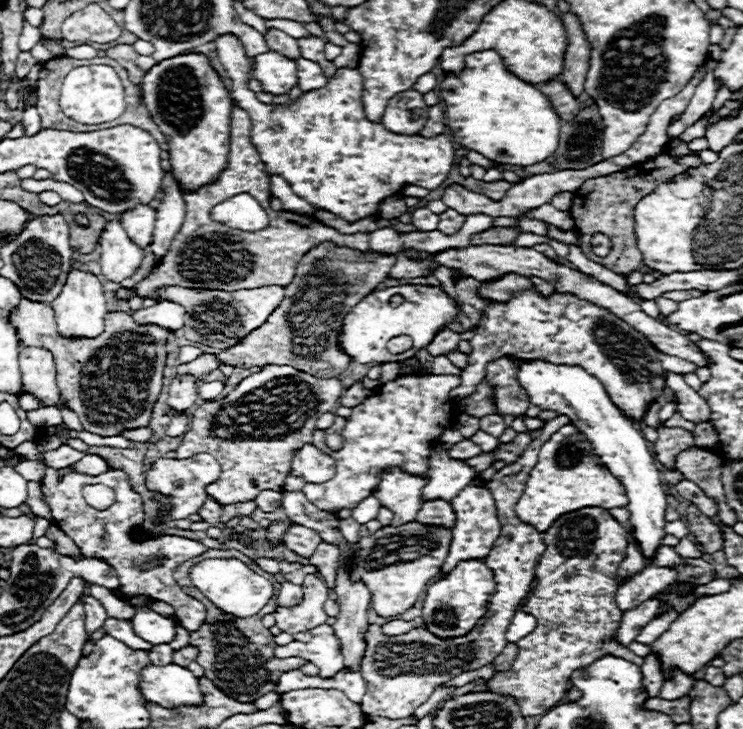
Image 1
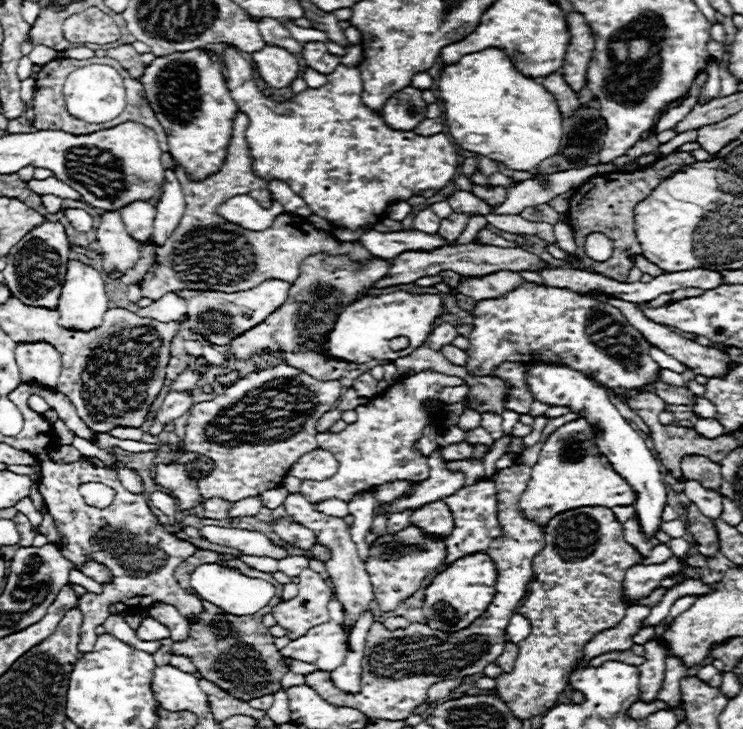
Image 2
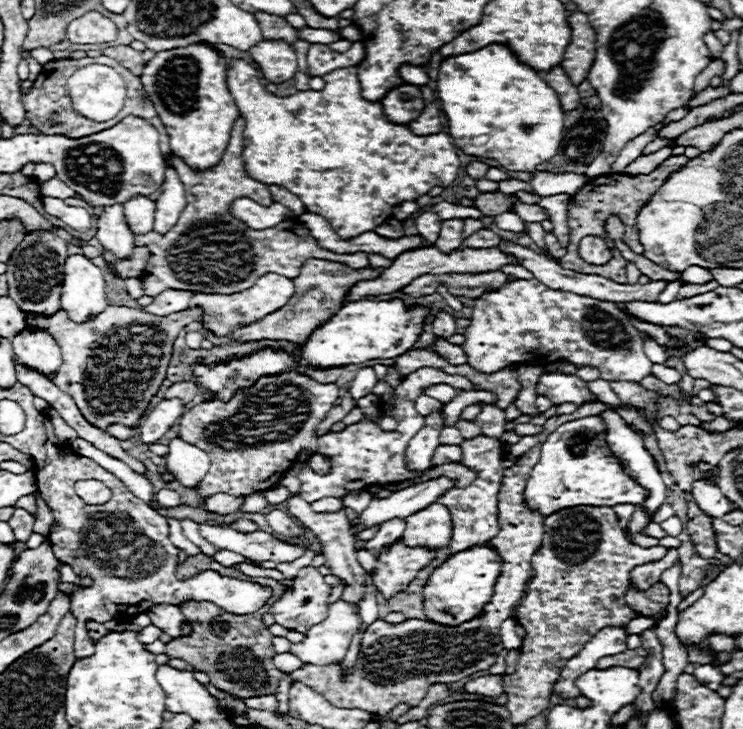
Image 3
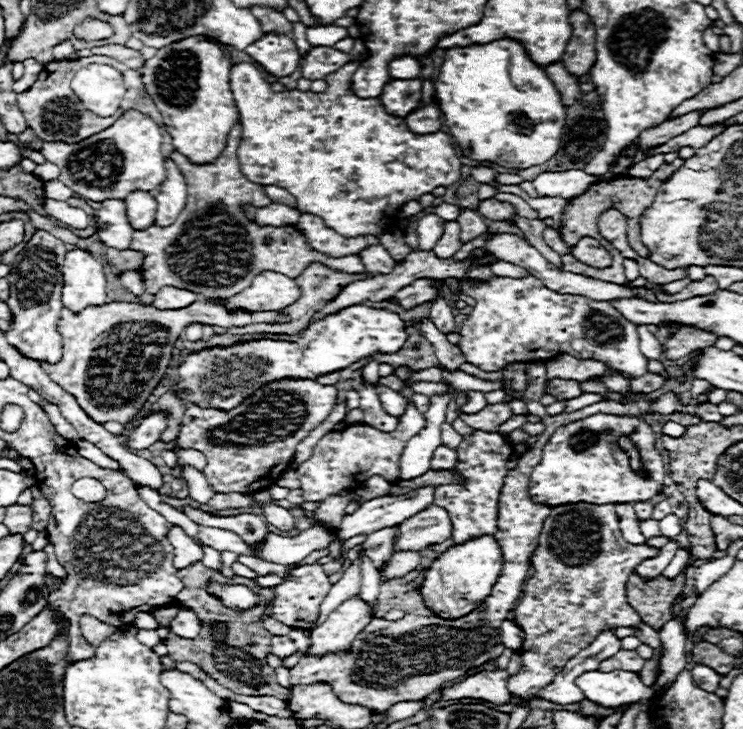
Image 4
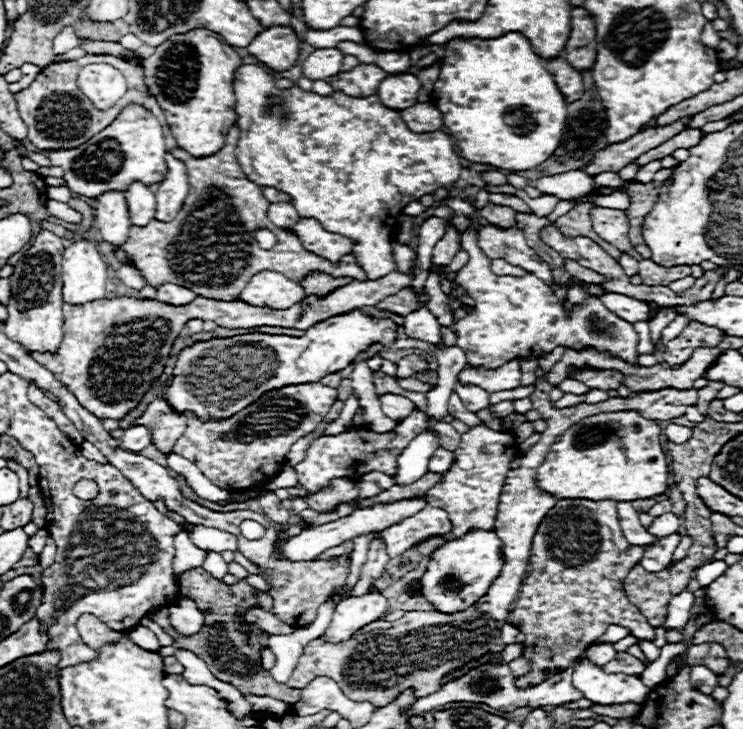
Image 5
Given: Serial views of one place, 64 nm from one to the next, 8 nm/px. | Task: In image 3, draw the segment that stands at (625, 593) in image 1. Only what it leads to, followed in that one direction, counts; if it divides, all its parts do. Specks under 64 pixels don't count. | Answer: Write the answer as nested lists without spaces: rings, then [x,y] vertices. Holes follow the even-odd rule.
[[[668,550],[668,556],[664,556],[658,562],[648,562],[640,564],[630,572],[630,584],[636,586],[638,590],[648,590],[656,582],[660,582],[660,576],[664,570],[674,566],[678,560],[678,550]]]

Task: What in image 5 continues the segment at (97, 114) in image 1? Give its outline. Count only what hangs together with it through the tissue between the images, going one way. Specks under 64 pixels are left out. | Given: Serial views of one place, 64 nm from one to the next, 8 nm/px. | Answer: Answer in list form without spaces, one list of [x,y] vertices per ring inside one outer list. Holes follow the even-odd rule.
[[[88,64],[79,73],[77,87],[98,110],[112,108],[126,94],[126,78],[118,78],[118,72],[110,72],[110,66]]]

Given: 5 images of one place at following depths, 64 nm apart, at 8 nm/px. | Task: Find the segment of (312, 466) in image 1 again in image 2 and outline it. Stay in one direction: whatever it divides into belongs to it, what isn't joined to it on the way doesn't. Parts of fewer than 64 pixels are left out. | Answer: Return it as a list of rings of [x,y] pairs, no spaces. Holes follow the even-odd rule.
[[[316,448],[312,452],[302,454],[290,468],[290,474],[302,480],[326,480],[336,474],[336,468],[336,458],[330,452]]]

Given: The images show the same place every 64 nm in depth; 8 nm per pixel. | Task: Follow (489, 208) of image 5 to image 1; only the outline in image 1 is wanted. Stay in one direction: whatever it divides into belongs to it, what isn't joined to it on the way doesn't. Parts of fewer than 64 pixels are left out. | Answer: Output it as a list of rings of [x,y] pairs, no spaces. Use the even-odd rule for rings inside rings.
[[[468,176],[468,178],[464,180],[464,186],[466,186],[468,190],[472,190],[472,192],[478,192],[478,194],[490,196],[492,200],[500,200],[512,184],[510,184],[510,182],[506,182],[506,180],[498,180],[498,182],[484,182],[484,180],[476,180],[476,178]]]

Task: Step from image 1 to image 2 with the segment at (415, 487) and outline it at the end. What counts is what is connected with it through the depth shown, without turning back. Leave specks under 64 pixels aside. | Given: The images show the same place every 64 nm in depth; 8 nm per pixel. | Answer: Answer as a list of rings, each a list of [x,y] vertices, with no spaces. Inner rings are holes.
[[[392,480],[392,482],[386,482],[386,484],[380,484],[378,488],[374,488],[374,498],[380,502],[380,504],[388,504],[388,502],[394,502],[396,498],[404,496],[408,490],[412,490],[414,482],[410,480]],[[404,510],[404,512],[392,514],[390,520],[388,520],[388,526],[386,526],[386,532],[398,532],[398,530],[406,528],[406,524],[410,524],[412,512],[414,512],[414,510]]]

